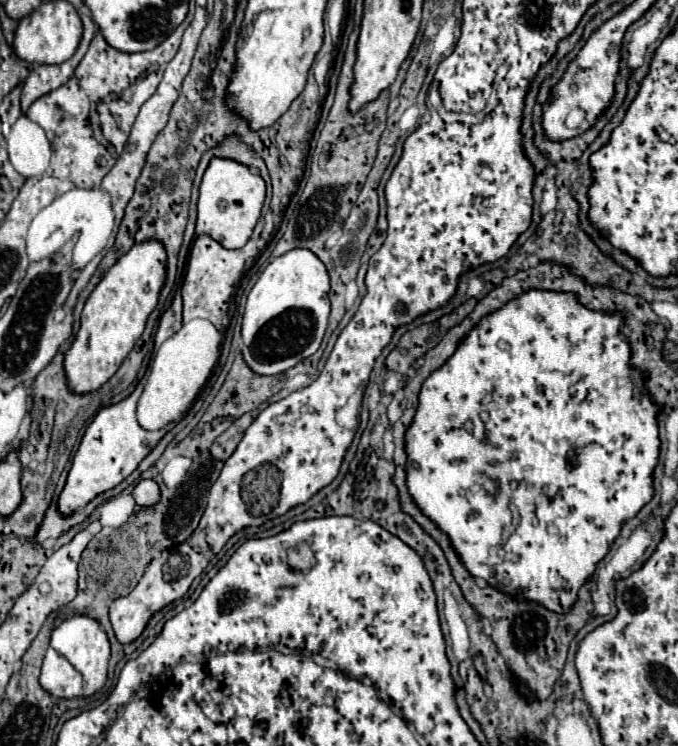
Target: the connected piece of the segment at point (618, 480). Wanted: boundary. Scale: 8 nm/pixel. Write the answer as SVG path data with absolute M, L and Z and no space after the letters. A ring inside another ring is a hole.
M529 290L527 294L507 302L501 310L485 316L473 330L471 334L459 344L457 352L447 360L445 366L441 366L439 370L435 370L425 382L423 382L423 388L421 388L421 394L419 394L419 406L417 406L417 414L413 418L413 424L409 426L407 430L407 486L409 486L409 492L413 496L413 500L417 502L417 506L423 510L425 516L429 516L445 534L449 534L451 538L451 544L455 548L455 552L461 556L461 562L465 564L465 568L471 572L471 576L475 578L485 578L487 584L491 586L497 586L497 582L501 580L507 580L509 586L503 586L501 590L507 592L507 594L513 594L517 596L519 600L533 600L533 602L539 602L543 604L545 608L553 610L553 612L569 612L571 606L575 604L575 598L577 598L577 590L591 578L591 574L595 572L597 568L597 562L609 552L609 546L611 542L619 536L619 530L621 530L621 524L623 520L627 518L633 518L651 498L653 498L653 470L657 466L657 458L659 458L659 426L657 426L657 414L659 414L659 406L653 404L649 400L649 394L643 386L643 378L645 374L641 370L635 370L631 368L629 364L629 356L631 356L631 346L621 338L621 324L623 324L623 314L603 314L603 312L595 312L595 310L587 310L585 306L581 306L575 298L575 294L569 294L569 292L541 292L541 290ZM491 460L497 460L499 464L493 466Z

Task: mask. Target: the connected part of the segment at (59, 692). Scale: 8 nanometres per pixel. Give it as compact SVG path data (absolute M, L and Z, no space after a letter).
M89 616L67 618L51 634L51 642L43 660L39 684L53 698L87 698L101 690L107 682L107 662L109 662L109 640L97 620Z

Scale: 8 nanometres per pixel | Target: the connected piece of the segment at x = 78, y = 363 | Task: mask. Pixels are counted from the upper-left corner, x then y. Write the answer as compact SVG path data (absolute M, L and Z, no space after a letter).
M159 240L141 242L125 252L103 276L85 302L81 328L65 354L65 372L69 388L87 394L105 384L131 352L145 330L149 314L155 310L159 292L167 278L167 252Z

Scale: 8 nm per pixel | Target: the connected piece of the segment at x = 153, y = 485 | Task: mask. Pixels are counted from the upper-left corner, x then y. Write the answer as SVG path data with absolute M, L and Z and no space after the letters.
M139 480L139 484L133 488L133 498L139 506L153 506L161 498L157 482L155 480Z

